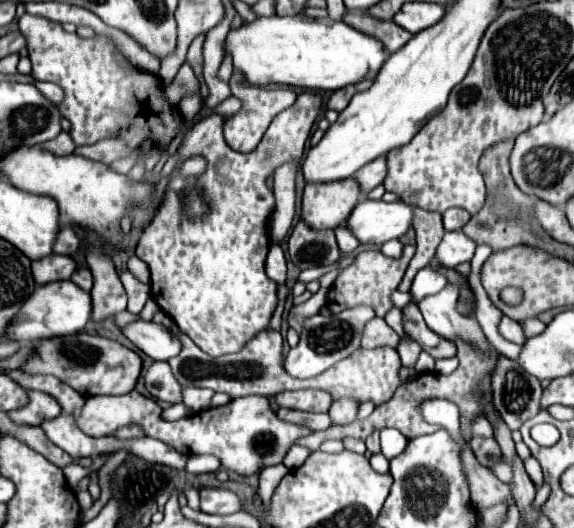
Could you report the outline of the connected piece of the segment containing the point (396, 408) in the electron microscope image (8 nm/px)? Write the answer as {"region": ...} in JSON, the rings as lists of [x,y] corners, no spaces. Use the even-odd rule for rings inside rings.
{"region":[[[458,339],[456,341],[458,345],[458,359],[460,359],[460,365],[454,373],[450,373],[448,377],[434,377],[434,373],[420,373],[418,377],[414,377],[412,381],[406,381],[400,385],[400,389],[394,393],[394,397],[376,407],[374,413],[364,419],[364,421],[354,421],[354,423],[348,423],[348,425],[332,425],[328,427],[326,431],[316,431],[312,433],[310,437],[306,439],[300,439],[298,443],[304,443],[306,447],[310,447],[312,451],[318,449],[318,445],[324,441],[324,439],[344,439],[344,437],[356,437],[356,439],[366,439],[368,435],[372,435],[374,431],[380,431],[384,427],[396,427],[406,439],[414,439],[414,437],[420,437],[420,435],[428,435],[428,433],[434,433],[438,431],[440,427],[438,425],[430,425],[426,421],[422,421],[422,403],[428,401],[428,399],[446,399],[446,401],[452,401],[454,405],[458,405],[460,409],[460,435],[470,441],[472,439],[472,419],[476,415],[484,415],[482,411],[482,401],[486,401],[486,405],[492,405],[492,391],[488,389],[488,393],[484,393],[482,399],[478,399],[478,387],[482,385],[482,381],[488,381],[490,383],[490,377],[492,377],[492,371],[496,369],[496,363],[498,363],[498,353],[496,351],[488,351],[488,353],[482,353],[478,349],[474,349],[472,345],[468,345],[466,341]]]}

